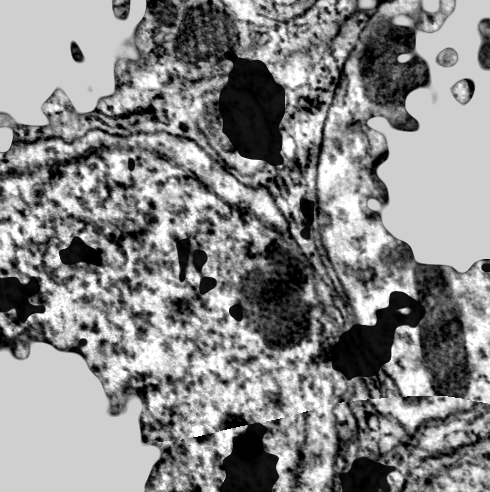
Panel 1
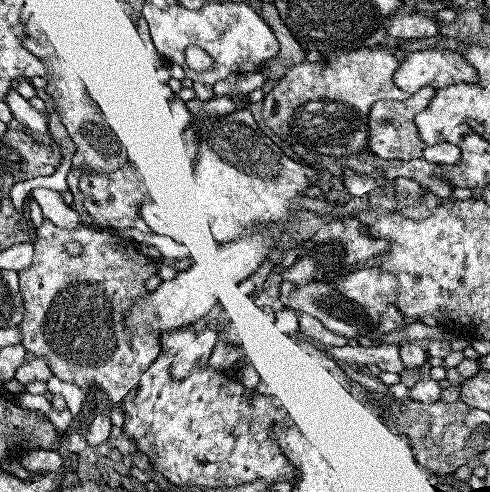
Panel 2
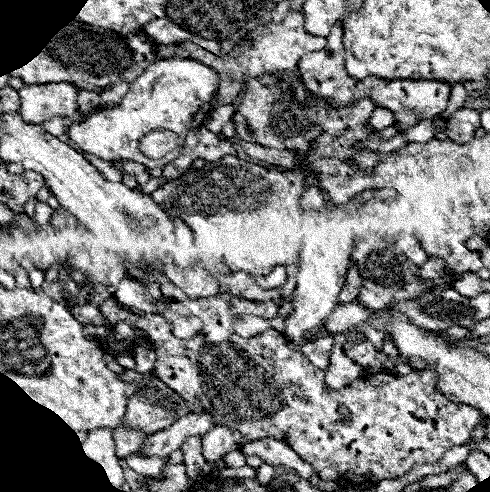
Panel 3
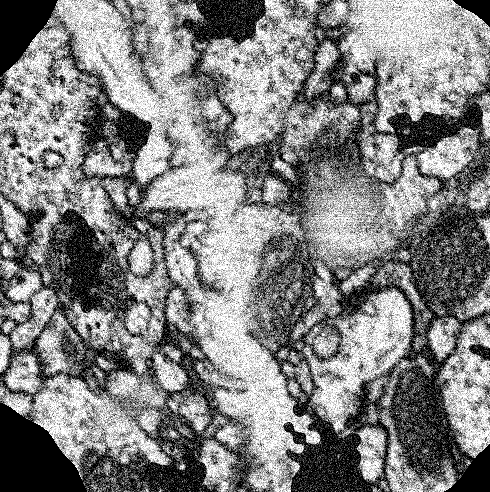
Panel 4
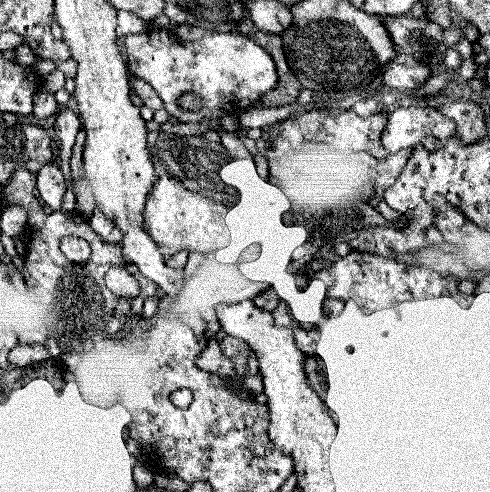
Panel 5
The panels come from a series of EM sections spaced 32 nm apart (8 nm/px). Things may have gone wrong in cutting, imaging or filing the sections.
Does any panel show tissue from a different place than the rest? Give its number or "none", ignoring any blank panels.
1

